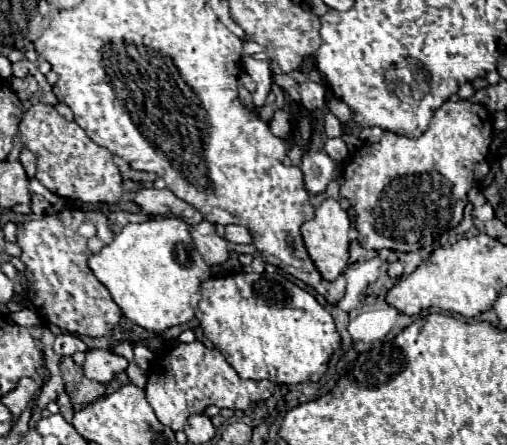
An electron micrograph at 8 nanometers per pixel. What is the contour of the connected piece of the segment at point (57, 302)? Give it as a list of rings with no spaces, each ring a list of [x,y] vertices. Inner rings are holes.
[[[63,210],[55,216],[17,224],[17,244],[23,250],[21,260],[27,268],[25,276],[29,282],[29,298],[41,318],[61,330],[91,338],[105,336],[115,328],[115,324],[119,324],[121,308],[113,302],[109,290],[95,278],[87,264],[89,256],[97,254],[113,238],[109,220],[103,212]],[[91,220],[97,234],[93,238],[83,238],[77,230],[83,222]]]

